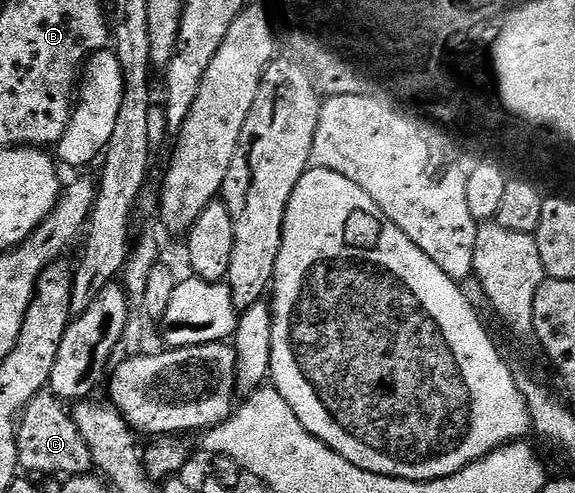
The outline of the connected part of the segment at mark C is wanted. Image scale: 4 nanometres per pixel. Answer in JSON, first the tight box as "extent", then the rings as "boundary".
{"extent":[16,392,93,476],"boundary":[[[51,392],[39,394],[34,396],[34,400],[30,400],[18,419],[16,439],[20,465],[25,471],[33,470],[28,471],[33,475],[84,476],[93,469],[90,448],[86,448],[86,440],[82,440],[69,407]]]}

